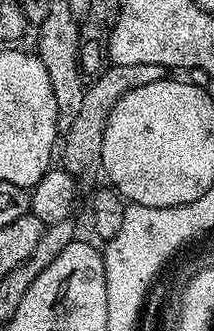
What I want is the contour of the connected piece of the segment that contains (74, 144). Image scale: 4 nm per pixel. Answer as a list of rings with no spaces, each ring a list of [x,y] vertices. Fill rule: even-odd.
[[[159,65],[106,66],[105,70],[86,86],[83,93],[83,105],[77,107],[71,129],[64,132],[64,170],[78,181],[91,178],[96,171],[100,172],[103,161],[103,129],[107,129],[107,117],[111,117],[111,109],[115,105],[115,101],[119,101],[119,97],[131,93],[131,89],[139,89],[139,85],[151,85],[151,81],[159,81],[166,78],[166,75],[166,68]]]

